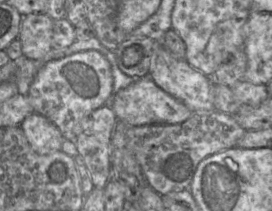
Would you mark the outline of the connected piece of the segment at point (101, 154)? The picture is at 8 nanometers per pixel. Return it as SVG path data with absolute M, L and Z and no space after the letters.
M103 105L73 128L75 146L96 188L104 189L111 178L111 135L117 120L112 108Z

